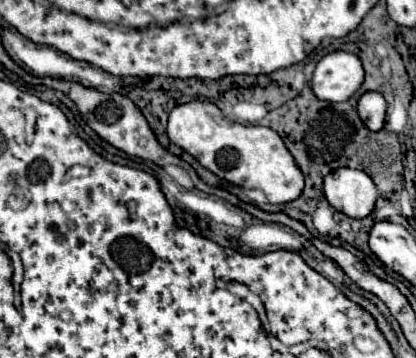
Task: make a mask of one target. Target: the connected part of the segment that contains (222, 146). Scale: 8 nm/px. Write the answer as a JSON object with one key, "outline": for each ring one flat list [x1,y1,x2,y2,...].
{"outline":[[192,100,176,106,168,118,168,138,198,158,198,162,216,176,242,188,262,190,272,204,292,202,302,194,302,172,298,170,294,156,286,150,282,138,266,126,244,126,226,120,222,110,212,102]]}

